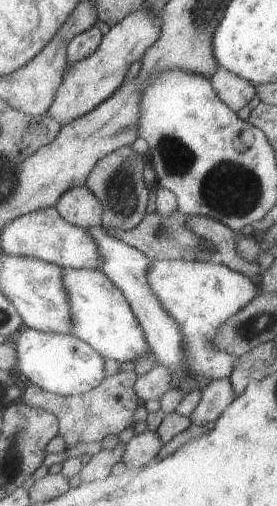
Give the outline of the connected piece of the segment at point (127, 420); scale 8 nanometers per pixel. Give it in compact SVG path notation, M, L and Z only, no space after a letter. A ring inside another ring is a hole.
M122 371L109 376L100 386L86 394L66 396L56 394L38 385L30 385L21 401L34 408L46 409L58 416L61 422L61 436L68 447L76 444L103 443L108 437L119 435L130 426L136 426L138 406L143 402L137 391L139 374Z

